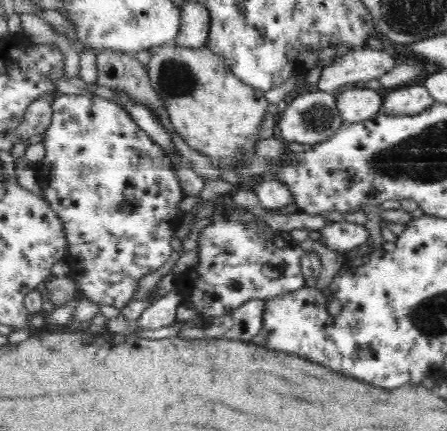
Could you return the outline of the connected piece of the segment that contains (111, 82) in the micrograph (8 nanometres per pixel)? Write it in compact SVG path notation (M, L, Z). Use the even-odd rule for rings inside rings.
M100 51L96 54L97 82L96 85L111 90L121 90L140 104L149 105L154 115L159 118L159 108L163 106L158 93L152 89L147 69L137 60L135 54L126 55L118 51Z

